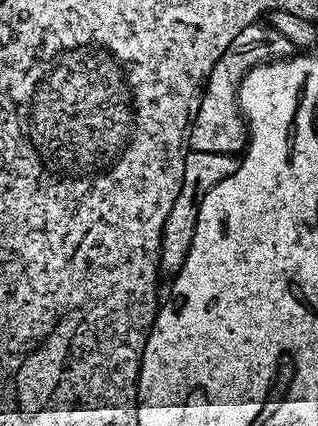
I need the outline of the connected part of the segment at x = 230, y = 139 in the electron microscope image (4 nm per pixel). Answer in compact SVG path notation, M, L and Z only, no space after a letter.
M254 22L230 45L226 45L226 53L214 61L214 69L210 69L210 77L204 83L204 92L198 105L198 113L192 119L188 128L187 146L193 151L202 153L222 153L223 155L239 156L248 146L248 125L244 122L244 115L240 112L240 86L250 73L250 69L259 63L269 63L273 59L286 59L293 54L292 43L276 27L260 27Z

